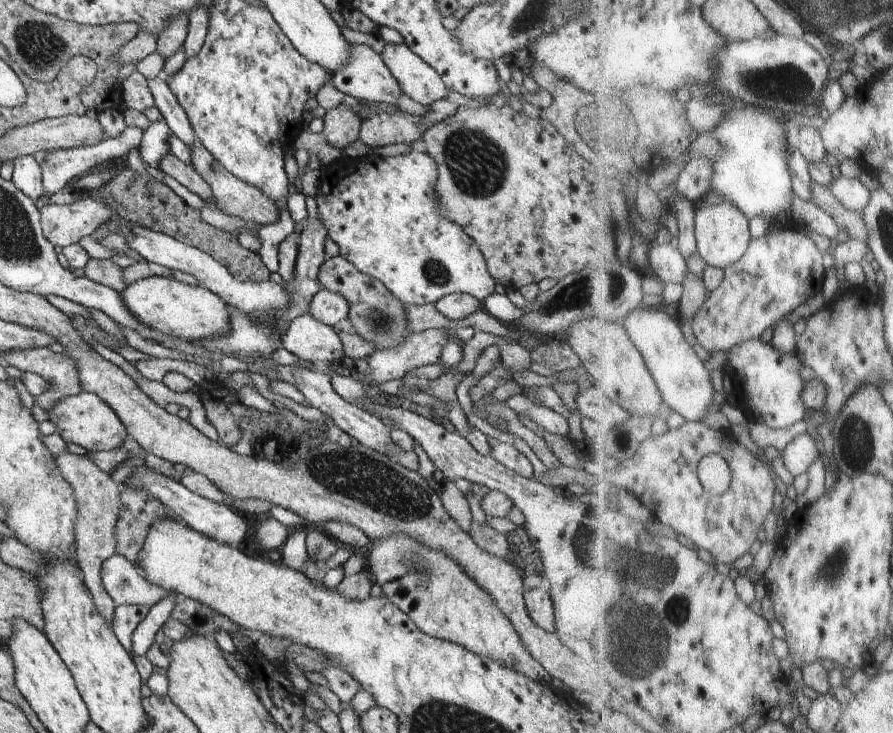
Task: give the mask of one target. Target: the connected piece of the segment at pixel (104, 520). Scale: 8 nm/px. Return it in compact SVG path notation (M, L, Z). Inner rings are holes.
M71 448L69 452L62 452L56 456L58 470L62 478L72 486L76 498L76 520L74 521L75 557L78 567L84 576L84 584L91 592L98 612L102 618L112 626L114 610L117 607L112 597L106 592L101 583L101 568L107 558L115 554L116 524L122 508L121 491L123 487L116 484L111 475L100 470L94 461L89 460L80 450Z

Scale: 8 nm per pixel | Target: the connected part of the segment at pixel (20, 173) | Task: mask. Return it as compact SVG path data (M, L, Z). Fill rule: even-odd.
M24 155L13 160L13 173L11 181L28 198L36 201L44 192L42 184L41 164L34 160L33 155Z

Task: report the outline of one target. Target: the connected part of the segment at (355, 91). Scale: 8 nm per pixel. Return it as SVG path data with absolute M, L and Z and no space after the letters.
M351 44L351 54L348 62L338 68L338 72L333 73L332 84L336 90L345 95L354 96L366 102L384 102L384 104L395 104L396 100L402 96L403 92L398 81L392 76L388 67L384 64L381 55L377 54L365 44Z

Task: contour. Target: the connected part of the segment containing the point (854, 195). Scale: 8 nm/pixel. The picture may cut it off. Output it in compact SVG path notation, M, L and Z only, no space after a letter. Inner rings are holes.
M842 174L838 178L834 177L834 182L830 184L830 190L848 208L862 211L872 202L872 190L856 177Z

